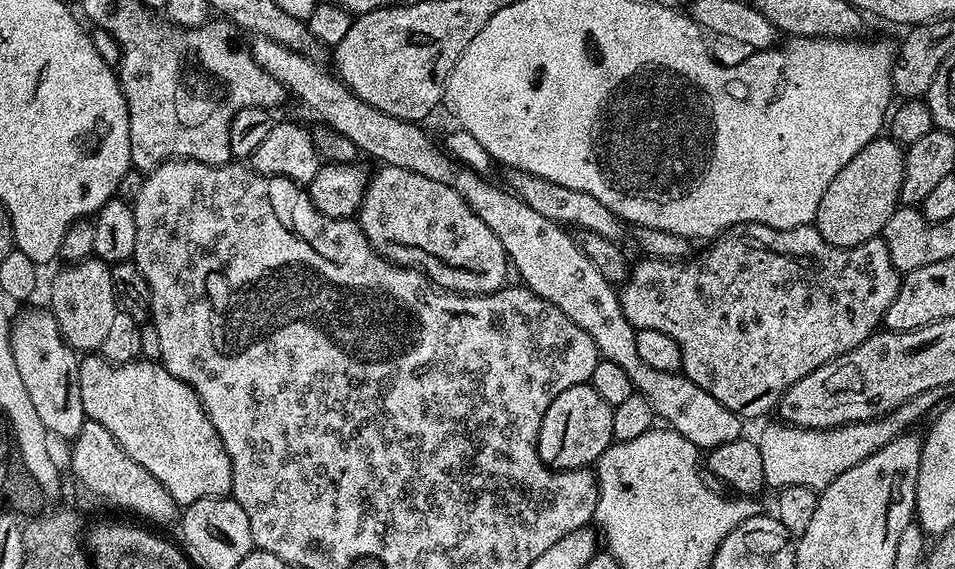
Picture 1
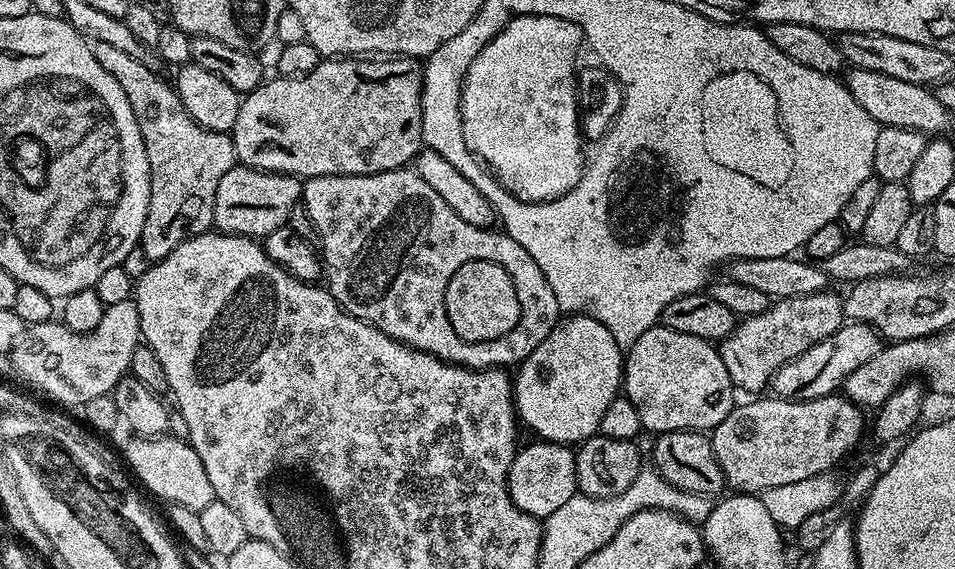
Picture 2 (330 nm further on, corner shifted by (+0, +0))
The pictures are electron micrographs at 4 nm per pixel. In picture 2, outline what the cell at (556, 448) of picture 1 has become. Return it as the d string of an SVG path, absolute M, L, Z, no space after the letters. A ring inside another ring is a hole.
M549 440L535 442L529 448L521 447L508 471L508 490L518 510L537 518L547 518L577 495L576 452L566 444L552 444Z

